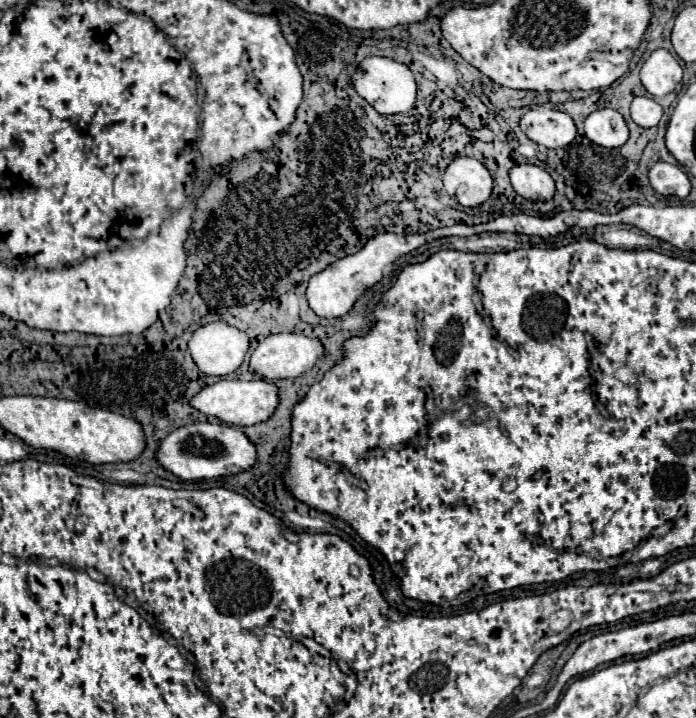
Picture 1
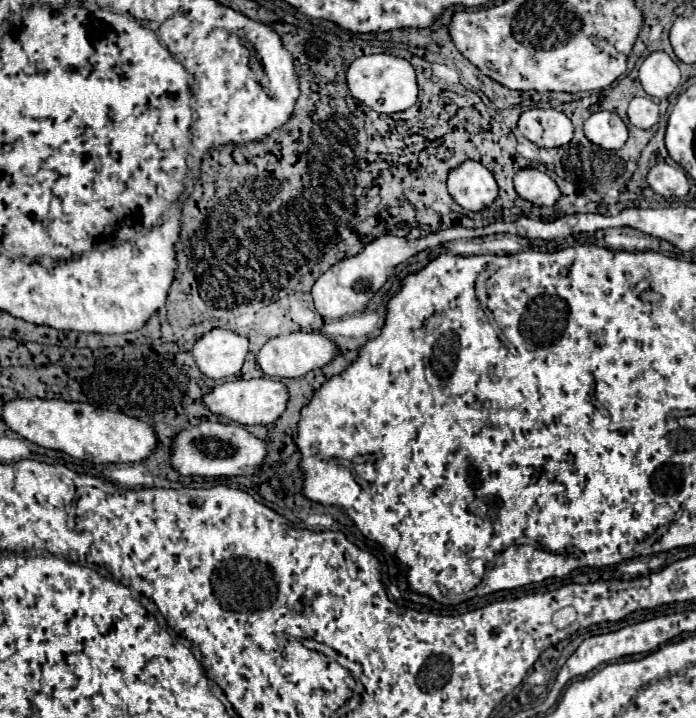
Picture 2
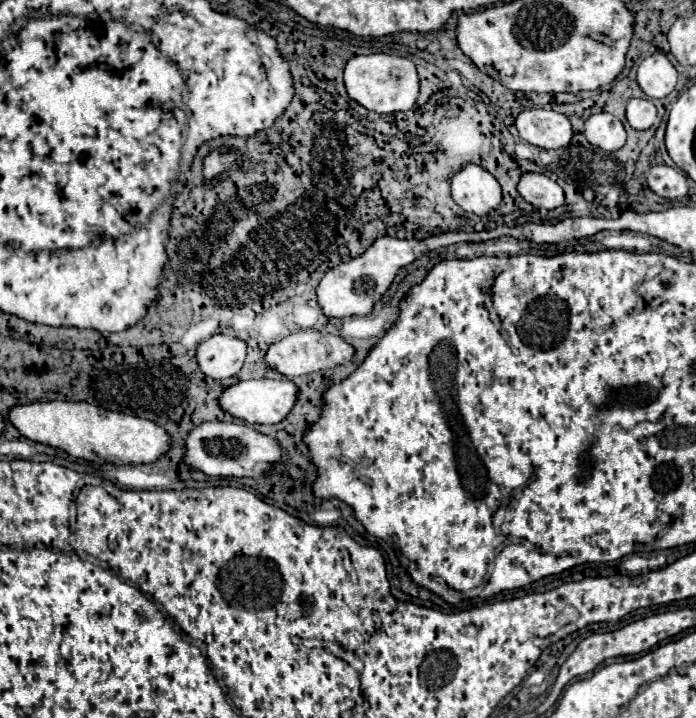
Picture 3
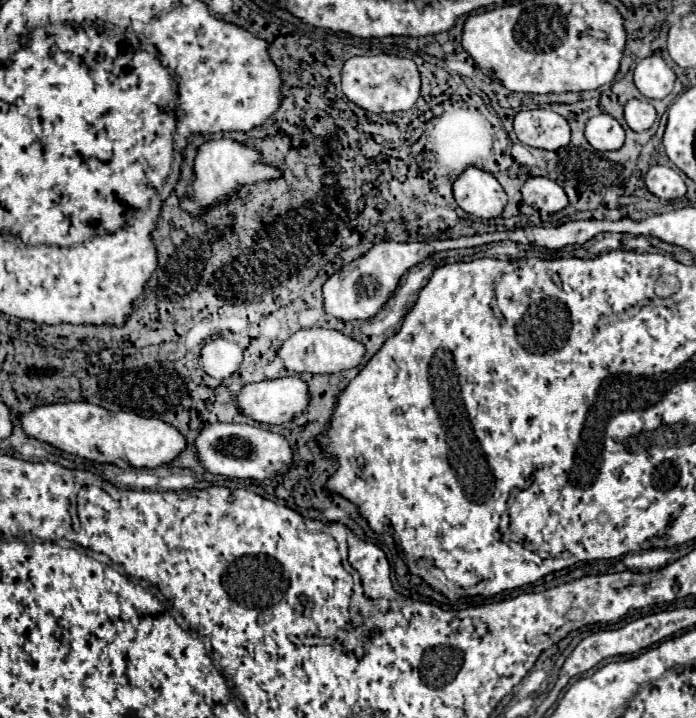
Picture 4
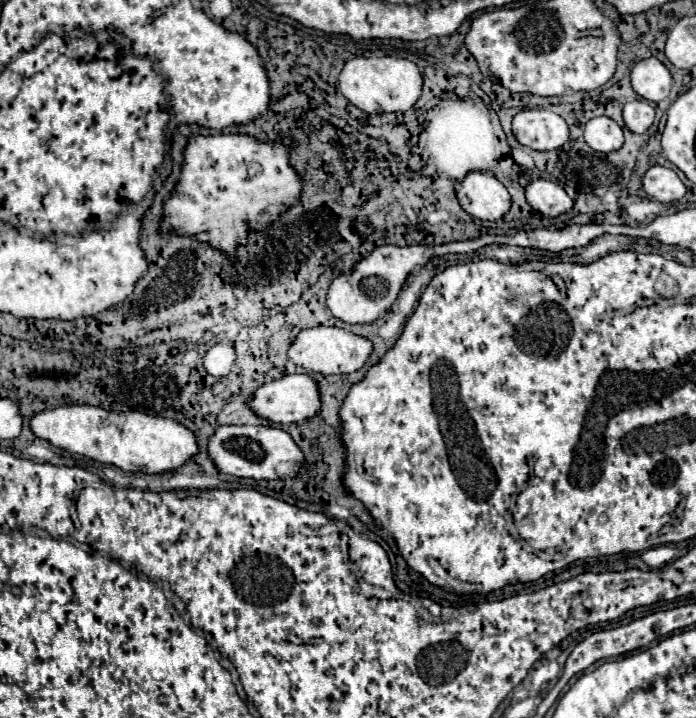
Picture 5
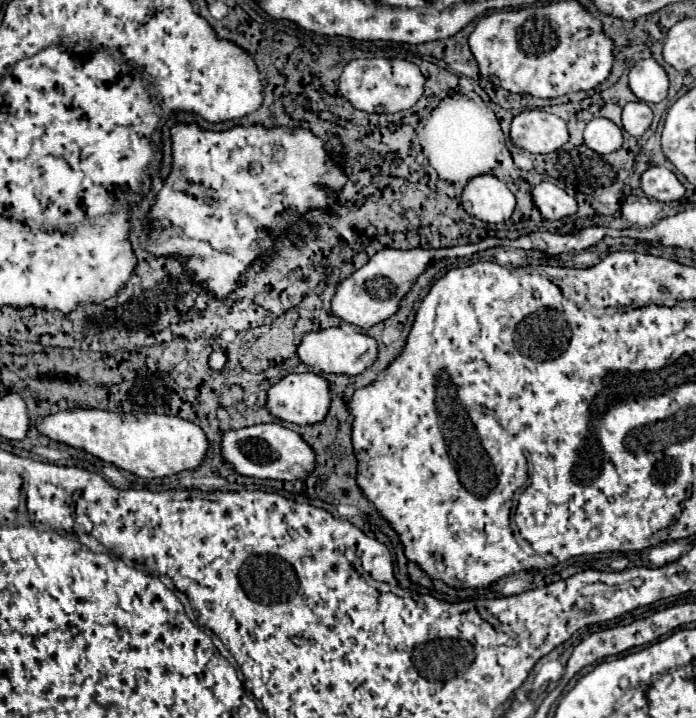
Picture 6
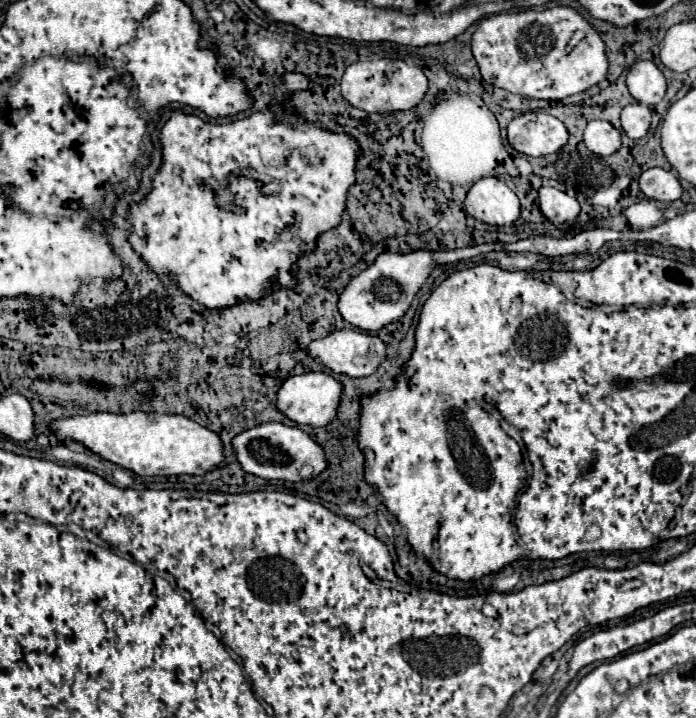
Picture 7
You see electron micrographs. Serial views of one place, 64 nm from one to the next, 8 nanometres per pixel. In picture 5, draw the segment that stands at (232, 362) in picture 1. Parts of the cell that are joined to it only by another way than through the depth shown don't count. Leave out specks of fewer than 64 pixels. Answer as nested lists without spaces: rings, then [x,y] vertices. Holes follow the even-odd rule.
[[[214,344],[204,354],[204,368],[214,378],[224,378],[236,364],[236,350],[230,344]]]

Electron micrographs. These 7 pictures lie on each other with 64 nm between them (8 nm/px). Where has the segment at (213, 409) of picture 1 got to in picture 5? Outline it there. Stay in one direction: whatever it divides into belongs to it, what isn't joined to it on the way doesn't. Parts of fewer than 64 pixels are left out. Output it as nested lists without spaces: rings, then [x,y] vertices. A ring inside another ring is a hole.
[[[286,374],[286,376],[278,378],[278,380],[272,380],[272,382],[266,382],[266,384],[258,386],[252,392],[248,408],[256,416],[266,418],[266,420],[270,420],[274,424],[292,424],[292,422],[312,418],[320,408],[320,396],[318,396],[316,384],[314,384],[314,380],[310,376],[306,376],[306,374]]]

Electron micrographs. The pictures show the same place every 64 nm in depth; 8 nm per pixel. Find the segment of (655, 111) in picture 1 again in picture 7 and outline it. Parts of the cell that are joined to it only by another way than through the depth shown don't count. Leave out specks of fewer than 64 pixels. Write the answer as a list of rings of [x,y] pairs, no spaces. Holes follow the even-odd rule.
[[[628,104],[622,110],[622,128],[630,138],[642,138],[650,128],[652,112],[646,104]]]

